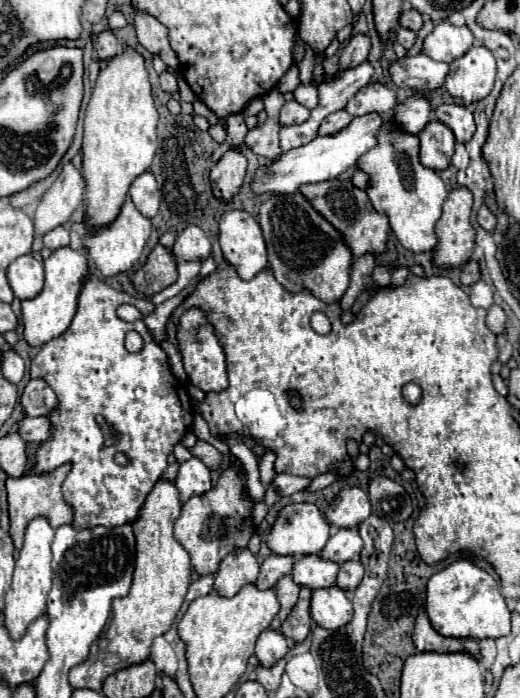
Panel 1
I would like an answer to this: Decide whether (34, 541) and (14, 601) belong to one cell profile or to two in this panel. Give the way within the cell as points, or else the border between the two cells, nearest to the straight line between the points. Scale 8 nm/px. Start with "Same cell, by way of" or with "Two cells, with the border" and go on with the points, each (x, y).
Same cell, by way of (43, 547), (38, 575), (35, 581), (29, 600)

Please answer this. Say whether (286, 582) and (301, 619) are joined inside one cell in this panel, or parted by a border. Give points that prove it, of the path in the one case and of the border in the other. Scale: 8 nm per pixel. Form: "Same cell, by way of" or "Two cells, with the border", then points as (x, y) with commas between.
Two cells, with the border (280, 630), (283, 621), (289, 616), (289, 613), (293, 610), (293, 607), (295, 607), (295, 605), (297, 604), (302, 588)

